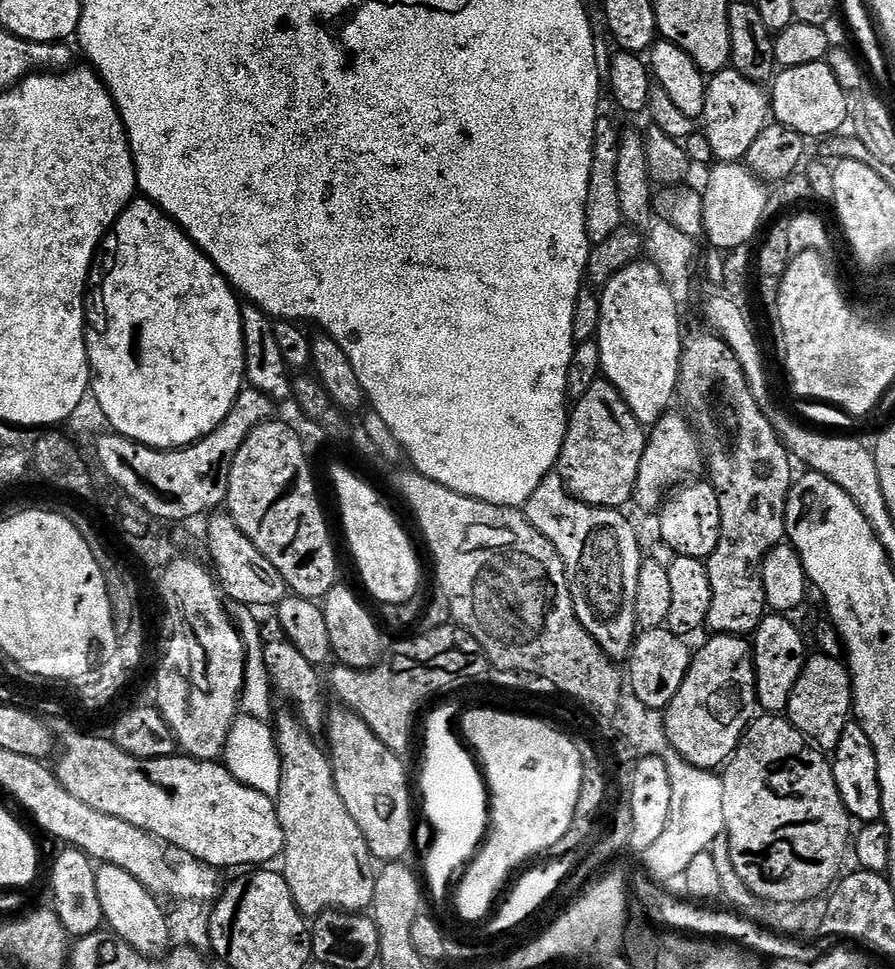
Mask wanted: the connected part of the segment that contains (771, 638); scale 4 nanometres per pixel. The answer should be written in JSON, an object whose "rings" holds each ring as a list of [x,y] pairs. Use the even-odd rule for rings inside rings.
{"rings":[[[784,614],[765,615],[754,633],[754,659],[756,661],[756,703],[764,714],[784,714],[790,702],[791,691],[802,674],[806,653],[800,632]]]}

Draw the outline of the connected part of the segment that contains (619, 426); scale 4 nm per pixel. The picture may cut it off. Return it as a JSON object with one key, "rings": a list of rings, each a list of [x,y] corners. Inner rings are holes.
{"rings":[[[599,378],[569,413],[566,438],[556,471],[569,495],[596,508],[623,509],[636,491],[638,467],[647,444],[647,431],[608,380]]]}

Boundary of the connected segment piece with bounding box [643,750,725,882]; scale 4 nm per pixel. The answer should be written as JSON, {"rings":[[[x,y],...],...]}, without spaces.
{"rings":[[[676,752],[665,753],[670,779],[670,807],[666,827],[654,845],[644,850],[645,869],[657,881],[679,879],[690,860],[709,849],[717,834],[724,830],[722,778],[709,769],[694,767]]]}

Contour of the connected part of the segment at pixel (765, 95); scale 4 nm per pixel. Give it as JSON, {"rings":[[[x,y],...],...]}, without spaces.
{"rings":[[[731,66],[715,73],[707,81],[707,85],[706,102],[704,103],[702,117],[702,133],[710,142],[715,161],[719,163],[741,163],[747,157],[750,146],[754,146],[754,138],[758,138],[758,134],[762,134],[762,130],[770,123],[769,93],[759,83],[744,78]]]}

